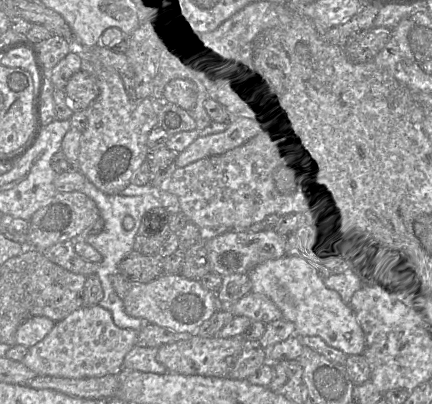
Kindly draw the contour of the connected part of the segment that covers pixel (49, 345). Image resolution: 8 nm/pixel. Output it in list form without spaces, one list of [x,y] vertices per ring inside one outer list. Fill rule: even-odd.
[[[100,305],[82,306],[55,323],[44,339],[28,349],[21,361],[36,376],[84,379],[118,375],[126,354],[137,344],[138,332],[117,327],[112,314]]]

